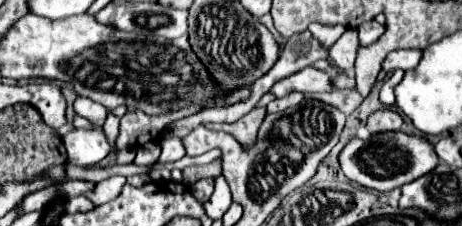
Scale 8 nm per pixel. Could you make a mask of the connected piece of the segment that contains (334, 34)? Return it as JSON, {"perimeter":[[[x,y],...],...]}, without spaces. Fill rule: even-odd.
{"perimeter":[[[310,24],[308,28],[312,32],[312,36],[324,46],[324,48],[332,48],[332,44],[346,32],[344,26],[336,24],[336,26],[322,26],[322,24]]]}

